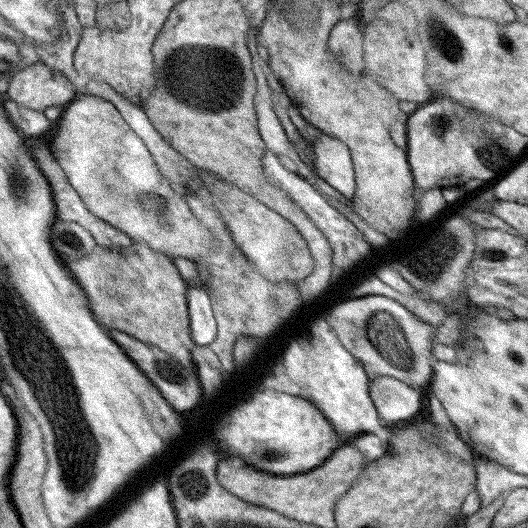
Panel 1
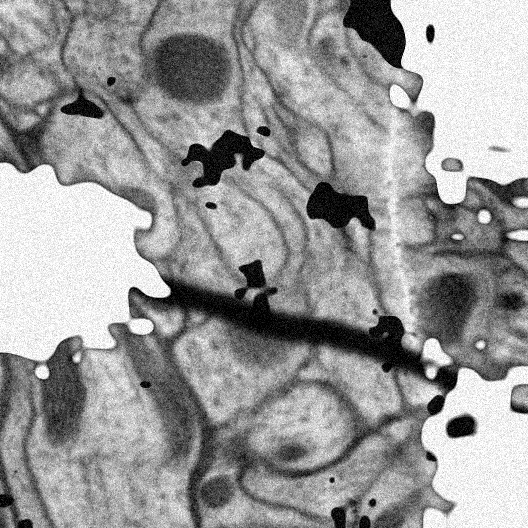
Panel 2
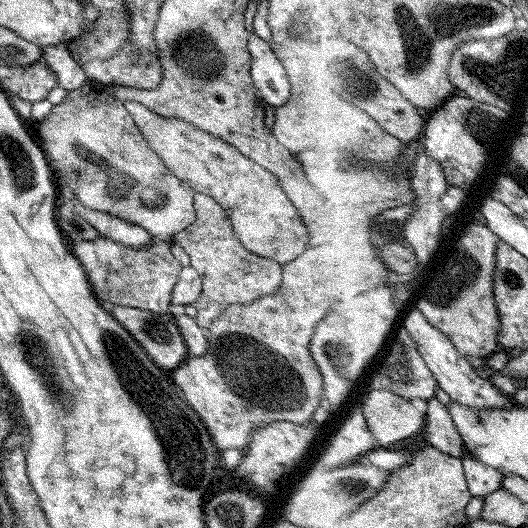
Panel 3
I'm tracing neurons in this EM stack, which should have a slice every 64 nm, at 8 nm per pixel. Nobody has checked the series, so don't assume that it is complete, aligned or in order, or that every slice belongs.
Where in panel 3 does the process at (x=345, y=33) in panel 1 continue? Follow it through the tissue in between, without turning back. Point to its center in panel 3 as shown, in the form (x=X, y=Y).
(x=353, y=74)

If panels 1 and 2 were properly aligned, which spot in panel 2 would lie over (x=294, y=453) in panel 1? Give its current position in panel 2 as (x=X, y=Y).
(x=319, y=447)

